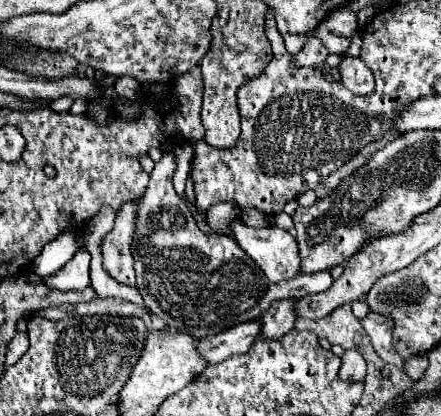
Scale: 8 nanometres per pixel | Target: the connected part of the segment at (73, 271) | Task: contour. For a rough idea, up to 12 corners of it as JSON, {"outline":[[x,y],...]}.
{"outline":[[83,247],[46,287],[82,291],[90,285],[91,255]]}

